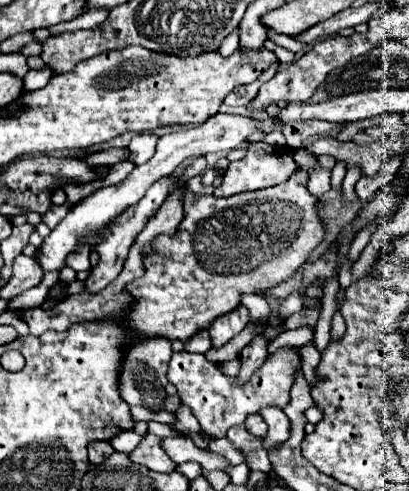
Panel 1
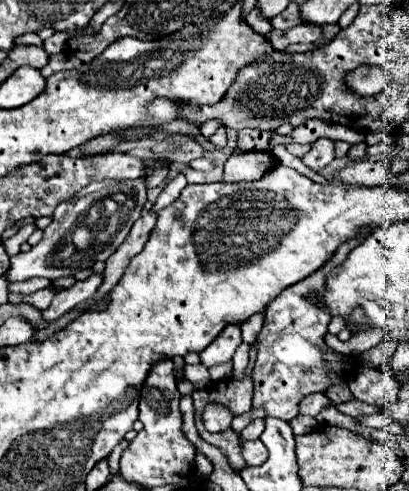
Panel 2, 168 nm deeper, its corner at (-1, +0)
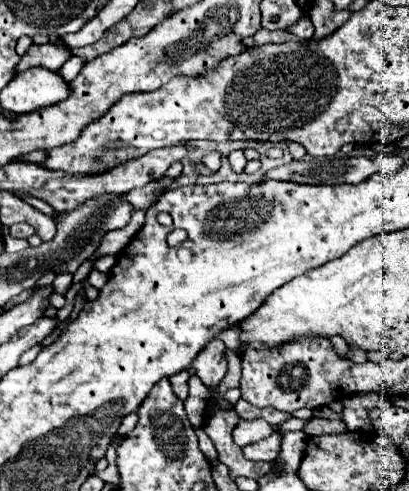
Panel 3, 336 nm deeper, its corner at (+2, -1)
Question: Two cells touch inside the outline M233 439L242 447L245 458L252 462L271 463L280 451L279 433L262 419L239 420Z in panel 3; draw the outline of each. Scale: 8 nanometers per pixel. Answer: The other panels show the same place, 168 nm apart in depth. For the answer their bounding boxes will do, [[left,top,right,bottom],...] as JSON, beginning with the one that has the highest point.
[[233,419,274,447],[242,430,280,463]]

